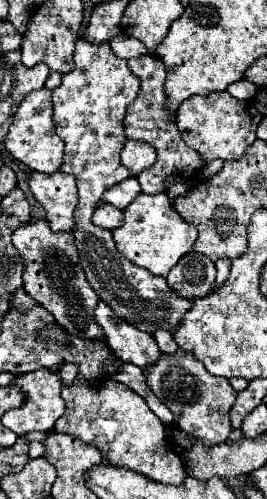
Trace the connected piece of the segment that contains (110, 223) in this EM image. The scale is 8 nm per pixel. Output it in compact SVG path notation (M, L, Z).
M99 204L97 210L93 212L93 218L91 222L95 226L101 226L101 228L107 228L107 230L115 230L119 226L123 226L123 210L115 208L113 204Z

